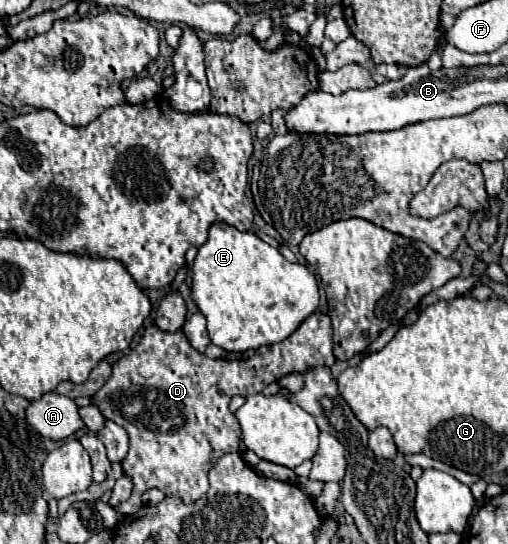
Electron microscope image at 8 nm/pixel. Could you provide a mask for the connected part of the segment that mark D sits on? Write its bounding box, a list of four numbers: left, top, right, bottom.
[94,313,336,515]

